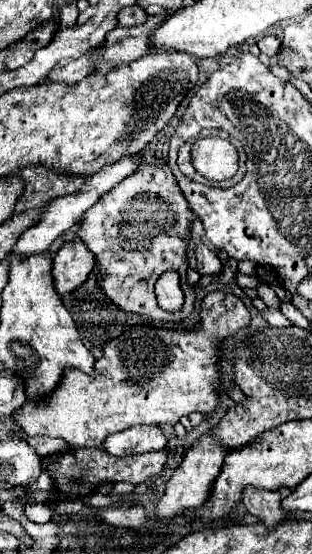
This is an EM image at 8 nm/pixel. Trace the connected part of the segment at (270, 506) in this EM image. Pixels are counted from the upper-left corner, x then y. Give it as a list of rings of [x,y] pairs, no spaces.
[[[245,487],[241,501],[251,515],[259,517],[267,527],[275,527],[277,523],[281,523],[283,519],[289,517],[279,511],[279,499],[283,499],[283,495],[289,495],[289,493],[291,491],[287,487],[277,489],[277,491]]]

